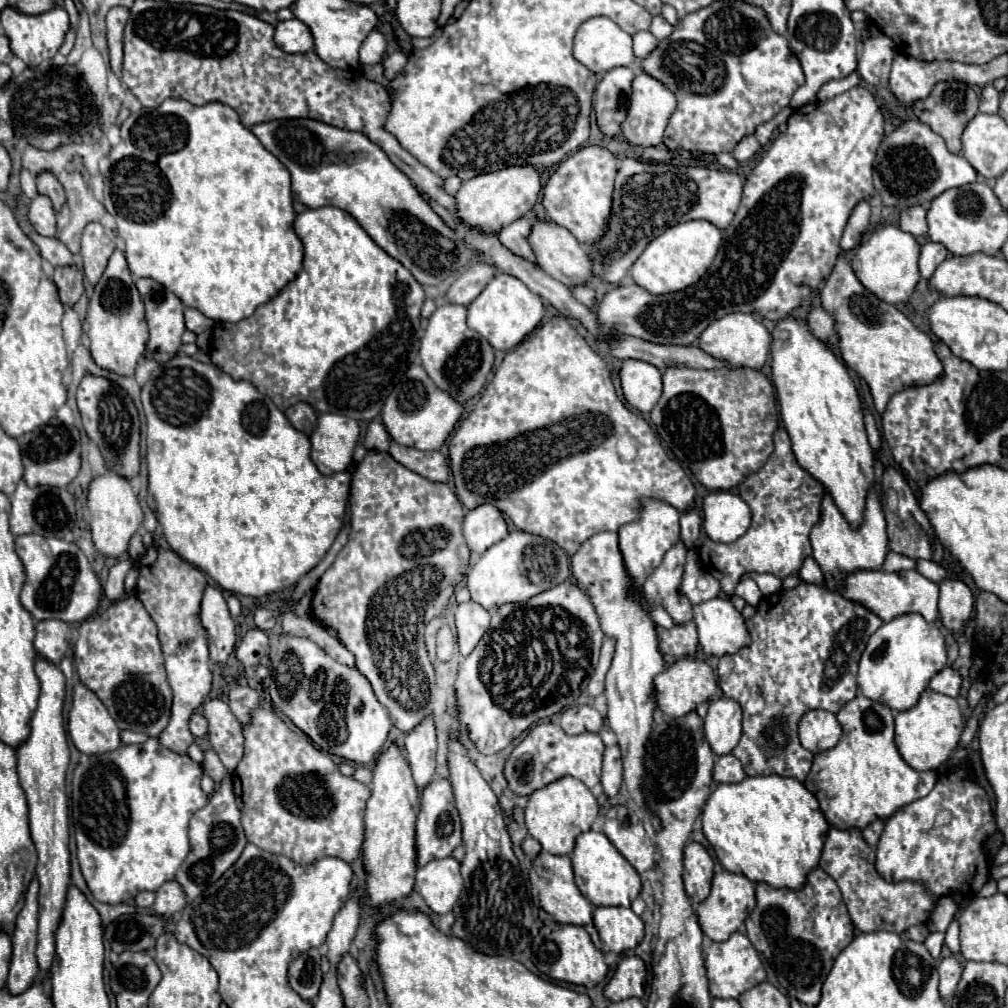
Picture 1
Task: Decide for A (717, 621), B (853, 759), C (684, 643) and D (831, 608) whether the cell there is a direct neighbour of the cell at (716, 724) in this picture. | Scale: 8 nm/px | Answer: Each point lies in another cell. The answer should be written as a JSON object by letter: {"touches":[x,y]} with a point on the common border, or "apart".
{"A":"apart","B":"apart","C":"apart","D":{"touches":[741,718]}}

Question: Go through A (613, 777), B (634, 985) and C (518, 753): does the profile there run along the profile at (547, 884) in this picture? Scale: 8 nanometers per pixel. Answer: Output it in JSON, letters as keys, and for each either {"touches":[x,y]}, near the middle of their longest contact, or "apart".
{"A":"apart","B":"apart","C":"apart"}

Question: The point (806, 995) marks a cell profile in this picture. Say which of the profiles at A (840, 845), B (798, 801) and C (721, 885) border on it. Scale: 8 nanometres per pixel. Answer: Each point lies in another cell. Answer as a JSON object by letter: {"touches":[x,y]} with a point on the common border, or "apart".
{"A":{"touches":[841,896]},"B":{"touches":[785,886]},"C":{"touches":[752,909]}}

